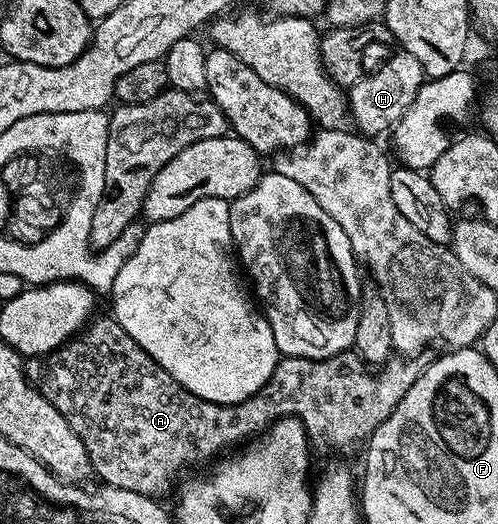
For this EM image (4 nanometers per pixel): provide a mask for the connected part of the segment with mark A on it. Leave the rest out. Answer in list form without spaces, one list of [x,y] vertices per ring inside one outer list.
[[[94,319],[84,331],[74,336],[73,339],[68,340],[62,348],[56,348],[54,352],[49,353],[47,356],[26,359],[25,374],[29,377],[29,381],[33,383],[33,387],[38,388],[43,394],[43,398],[47,398],[47,402],[51,402],[55,406],[55,410],[59,410],[59,414],[63,414],[63,418],[67,418],[71,430],[75,430],[75,434],[79,434],[83,446],[87,446],[87,454],[93,463],[94,473],[96,473],[98,477],[101,475],[102,478],[105,479],[102,481],[104,481],[108,487],[135,490],[135,494],[143,494],[144,496],[152,496],[154,498],[161,498],[164,492],[171,491],[173,488],[173,479],[175,479],[188,464],[201,464],[204,460],[209,459],[209,461],[212,461],[214,458],[228,453],[234,446],[244,445],[246,442],[260,437],[278,418],[296,418],[300,420],[301,423],[305,425],[306,433],[308,433],[314,441],[316,441],[315,439],[326,440],[327,443],[334,444],[337,448],[349,448],[359,440],[361,440],[361,442],[368,441],[369,437],[373,435],[373,431],[392,414],[395,410],[395,406],[399,406],[403,394],[407,394],[407,390],[411,390],[411,386],[421,376],[422,372],[425,371],[427,363],[426,357],[423,358],[421,354],[413,354],[408,358],[393,358],[380,370],[374,371],[377,373],[372,376],[371,373],[365,372],[365,370],[367,370],[366,365],[363,363],[361,357],[356,354],[338,354],[325,360],[308,360],[306,357],[285,356],[284,358],[278,359],[271,378],[254,396],[238,404],[216,404],[215,402],[207,402],[203,398],[191,394],[182,384],[175,382],[175,378],[171,378],[171,374],[167,374],[167,370],[163,370],[163,366],[159,366],[159,362],[155,362],[155,358],[151,358],[151,354],[147,354],[147,350],[143,350],[143,346],[139,346],[139,342],[135,342],[135,338],[131,338],[131,334],[127,334],[127,330],[123,330],[123,326],[117,323],[116,319],[108,319],[109,320]]]

